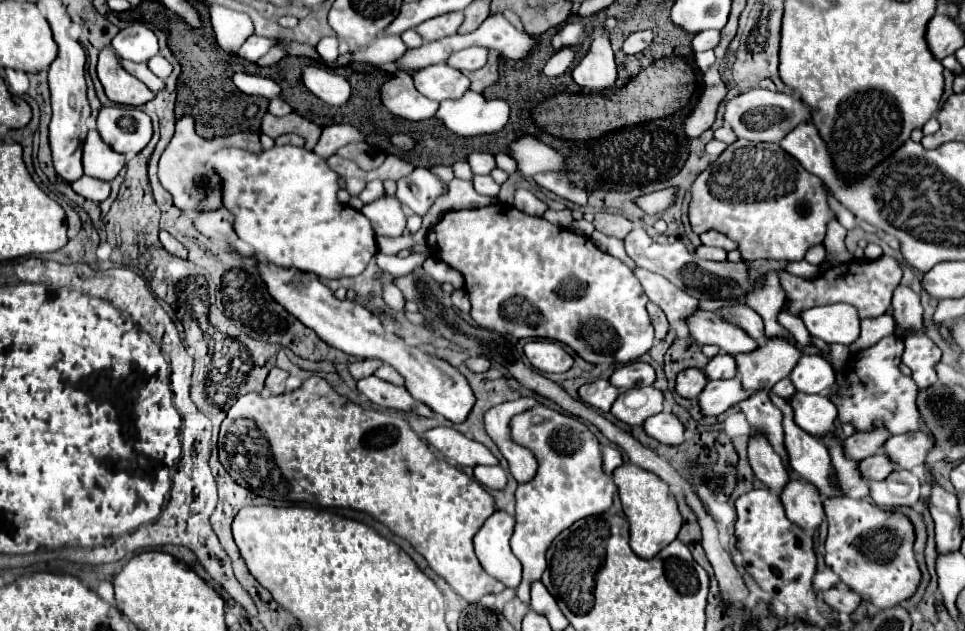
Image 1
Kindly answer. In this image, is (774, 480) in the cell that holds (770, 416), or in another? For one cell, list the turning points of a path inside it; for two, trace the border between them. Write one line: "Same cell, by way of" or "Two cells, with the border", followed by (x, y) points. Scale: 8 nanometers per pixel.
Two cells, with the border (751, 435), (761, 431), (767, 434), (774, 450), (782, 457), (786, 465)

